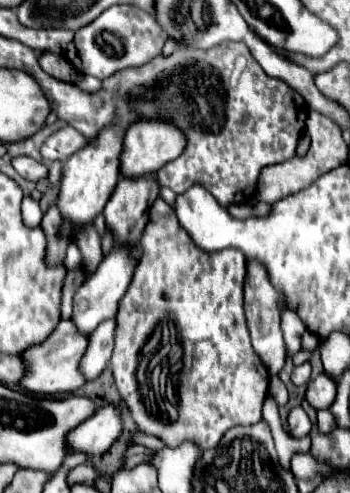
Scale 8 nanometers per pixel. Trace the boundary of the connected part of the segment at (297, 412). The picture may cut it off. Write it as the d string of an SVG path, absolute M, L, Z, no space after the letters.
M295 406L291 408L289 412L289 418L287 418L287 426L289 426L289 434L293 438L301 438L301 436L307 436L311 432L311 420L307 416L307 412L301 408L301 406Z

